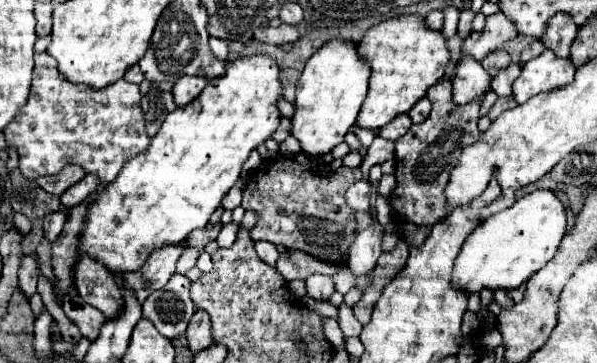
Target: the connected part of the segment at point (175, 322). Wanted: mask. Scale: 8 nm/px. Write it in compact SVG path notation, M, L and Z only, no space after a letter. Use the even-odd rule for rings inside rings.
M173 274L165 288L155 290L143 302L143 316L149 318L165 338L181 336L195 312L189 290L191 280L185 274Z

